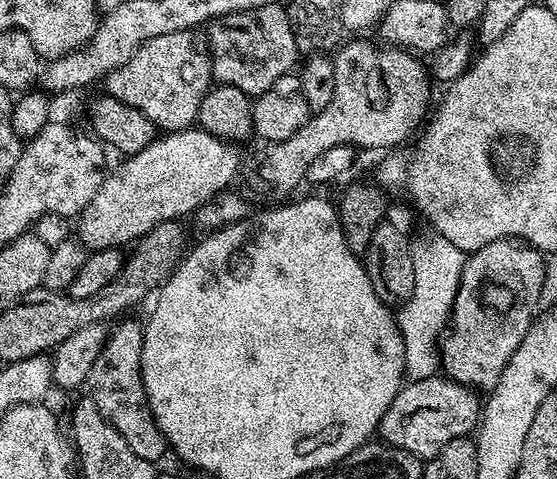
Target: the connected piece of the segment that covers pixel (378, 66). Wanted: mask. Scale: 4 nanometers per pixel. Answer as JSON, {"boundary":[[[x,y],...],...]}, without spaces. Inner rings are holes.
{"boundary":[[[373,41],[341,44],[334,53],[334,99],[330,99],[321,113],[312,113],[296,134],[281,141],[267,142],[263,146],[265,149],[243,162],[242,181],[244,177],[245,187],[254,196],[273,197],[273,202],[283,202],[292,195],[287,193],[294,192],[296,184],[307,178],[308,165],[314,163],[322,151],[339,145],[388,151],[403,146],[400,144],[425,124],[430,113],[428,100],[434,88],[425,62],[423,65],[420,62],[423,60],[409,50],[381,47]]]}

